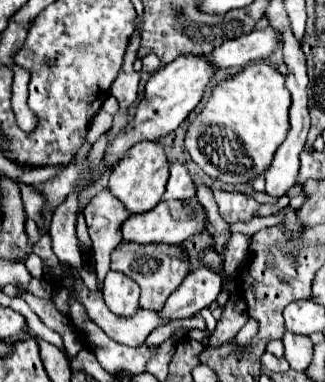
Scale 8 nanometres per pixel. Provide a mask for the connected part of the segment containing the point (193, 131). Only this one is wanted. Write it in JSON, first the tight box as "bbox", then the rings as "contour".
{"bbox":[184,63,290,185],"contour":[[[266,63],[248,65],[244,71],[240,71],[232,79],[224,79],[222,83],[214,87],[206,107],[190,123],[186,131],[184,147],[190,159],[212,179],[218,179],[230,185],[250,183],[258,175],[266,173],[278,145],[282,145],[282,141],[286,139],[286,133],[290,127],[288,111],[290,111],[290,91],[286,89],[284,75]]]}

